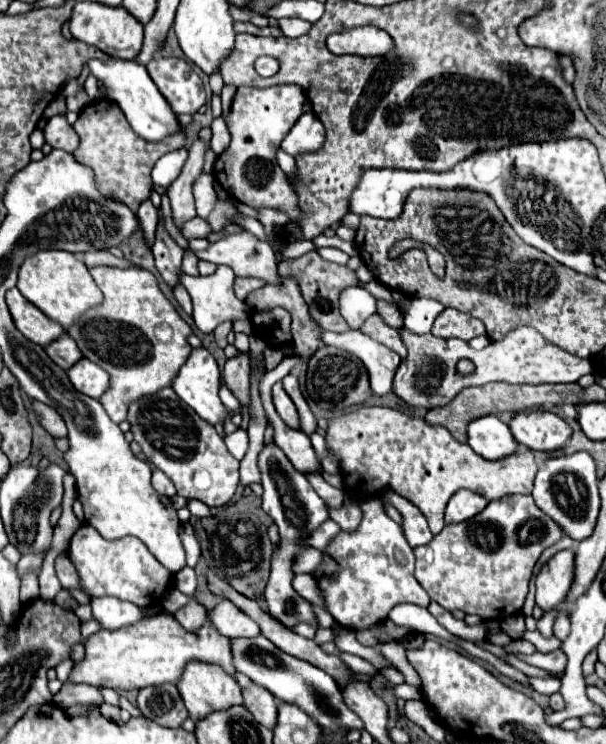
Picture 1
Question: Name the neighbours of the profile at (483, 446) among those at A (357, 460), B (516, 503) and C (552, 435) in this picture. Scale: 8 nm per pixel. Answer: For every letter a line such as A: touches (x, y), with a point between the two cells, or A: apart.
A: touches (489, 458)
B: apart
C: touches (514, 436)

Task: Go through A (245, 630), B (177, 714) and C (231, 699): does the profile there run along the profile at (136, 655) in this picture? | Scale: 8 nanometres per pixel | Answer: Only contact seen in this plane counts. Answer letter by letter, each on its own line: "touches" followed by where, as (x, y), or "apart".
A: touches (219, 632)
B: touches (155, 684)
C: touches (205, 663)

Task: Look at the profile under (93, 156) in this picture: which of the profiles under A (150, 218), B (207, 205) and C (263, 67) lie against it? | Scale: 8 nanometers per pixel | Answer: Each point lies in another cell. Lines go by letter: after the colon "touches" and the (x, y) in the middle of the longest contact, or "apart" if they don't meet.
A: touches (142, 202)
B: apart
C: apart

